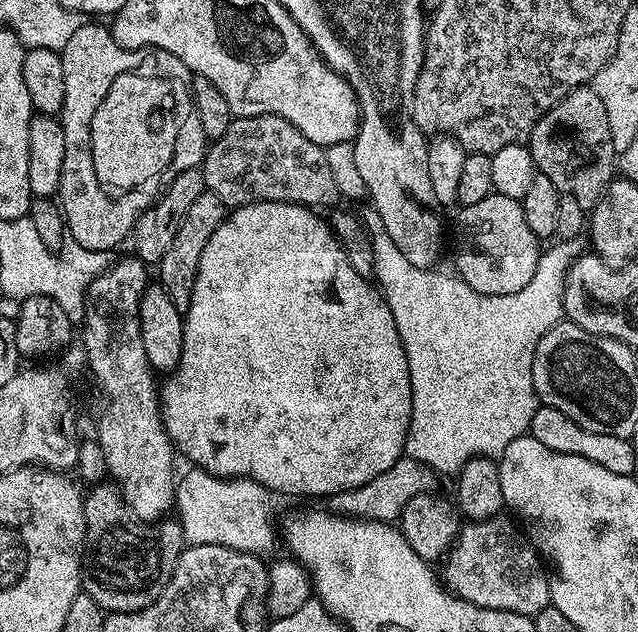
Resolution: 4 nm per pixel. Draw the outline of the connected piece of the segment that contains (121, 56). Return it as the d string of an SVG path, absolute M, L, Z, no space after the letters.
M86 23L78 28L65 44L61 52L63 66L65 67L65 103L61 107L58 119L61 127L65 131L65 164L61 166L61 183L57 194L57 204L62 209L63 218L66 221L66 232L70 240L79 244L80 250L90 254L106 254L107 249L115 249L123 240L130 238L135 232L135 224L139 216L153 203L153 197L147 191L123 191L118 194L119 201L114 201L112 194L104 188L97 179L97 174L93 167L93 155L91 154L90 127L93 123L93 115L97 112L97 107L101 106L105 95L109 93L113 81L119 75L126 72L136 72L140 69L151 71L161 64L168 64L168 53L162 51L155 52L150 49L123 49L113 39L110 28L104 25L92 25Z

